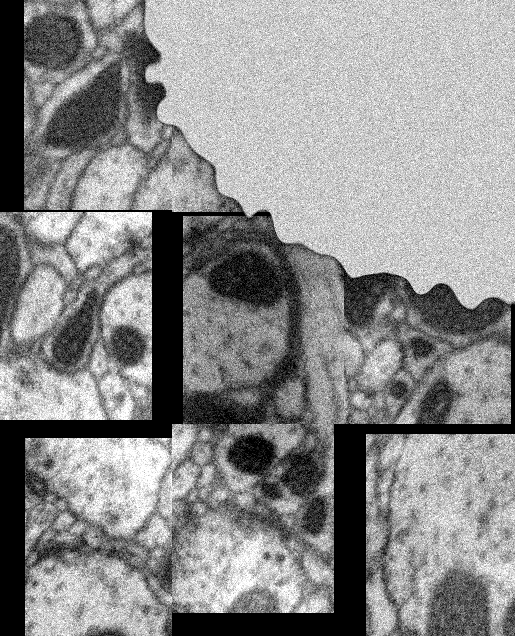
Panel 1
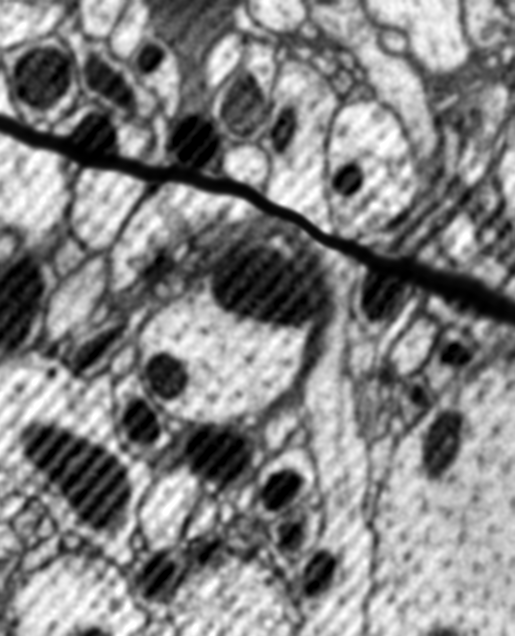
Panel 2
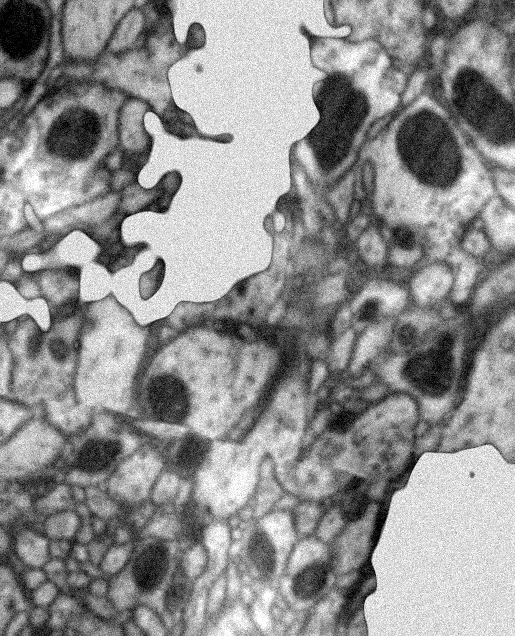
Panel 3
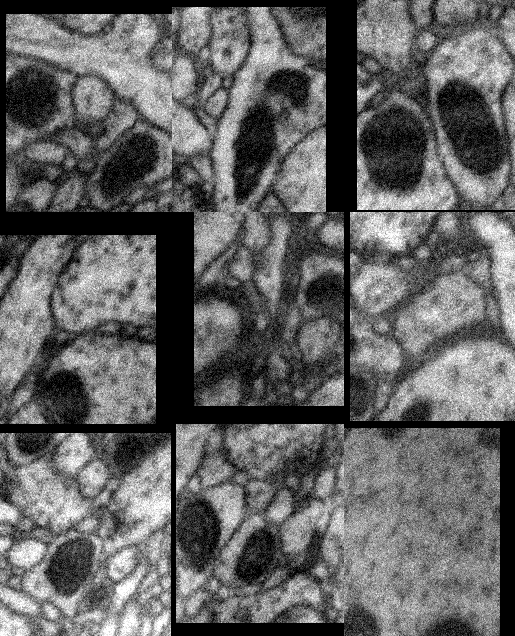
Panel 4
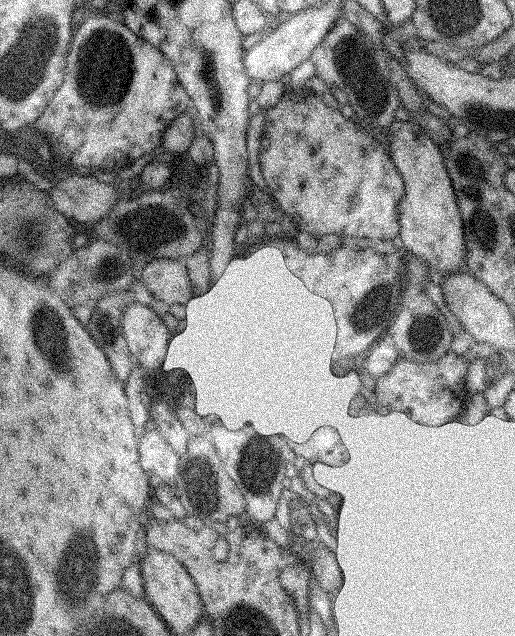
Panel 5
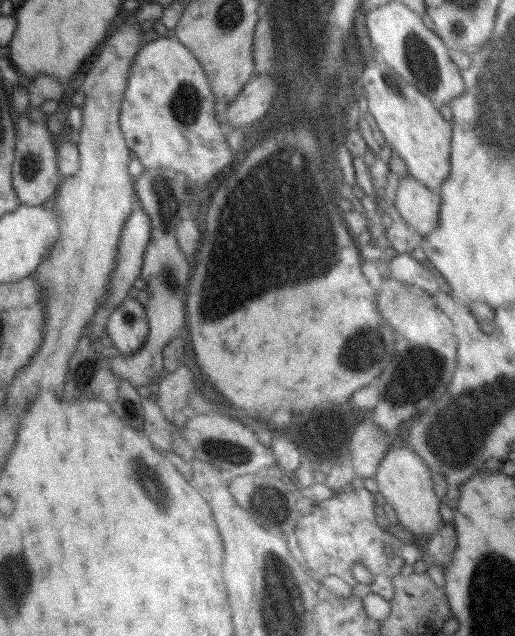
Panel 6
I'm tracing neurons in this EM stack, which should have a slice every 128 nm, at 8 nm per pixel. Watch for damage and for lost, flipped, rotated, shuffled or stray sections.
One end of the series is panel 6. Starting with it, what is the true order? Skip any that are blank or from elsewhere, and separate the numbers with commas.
6, 2, 1, 5, 4, 3

